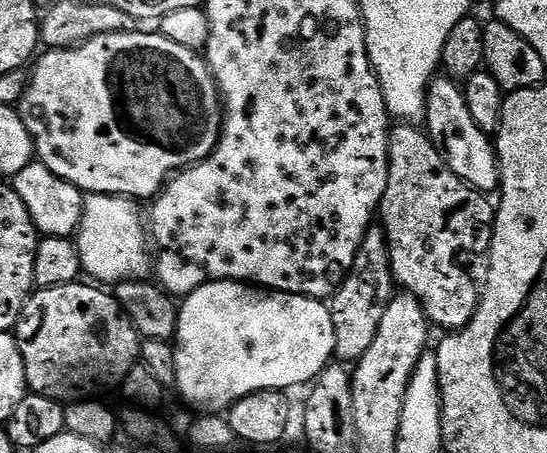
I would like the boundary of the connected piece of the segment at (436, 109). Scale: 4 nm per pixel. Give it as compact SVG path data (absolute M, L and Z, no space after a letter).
M437 77L428 86L426 97L426 113L424 114L426 134L432 143L444 153L444 159L454 169L454 173L462 181L466 181L475 191L492 193L500 186L500 163L496 159L496 149L493 140L474 125L474 117L470 117L470 109L466 109L466 97L461 84L455 79Z

